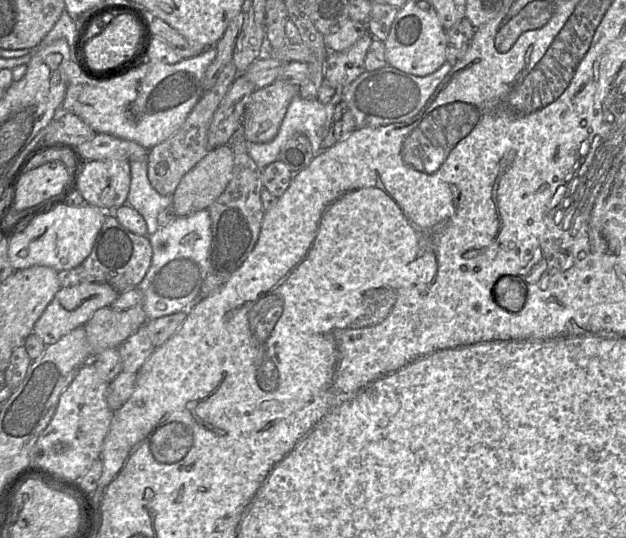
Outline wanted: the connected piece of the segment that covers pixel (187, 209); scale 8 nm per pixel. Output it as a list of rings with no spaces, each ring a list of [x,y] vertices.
[[[222,145],[211,150],[180,181],[172,195],[172,205],[177,217],[186,217],[197,211],[208,209],[224,192],[232,179],[234,155],[230,145]]]

